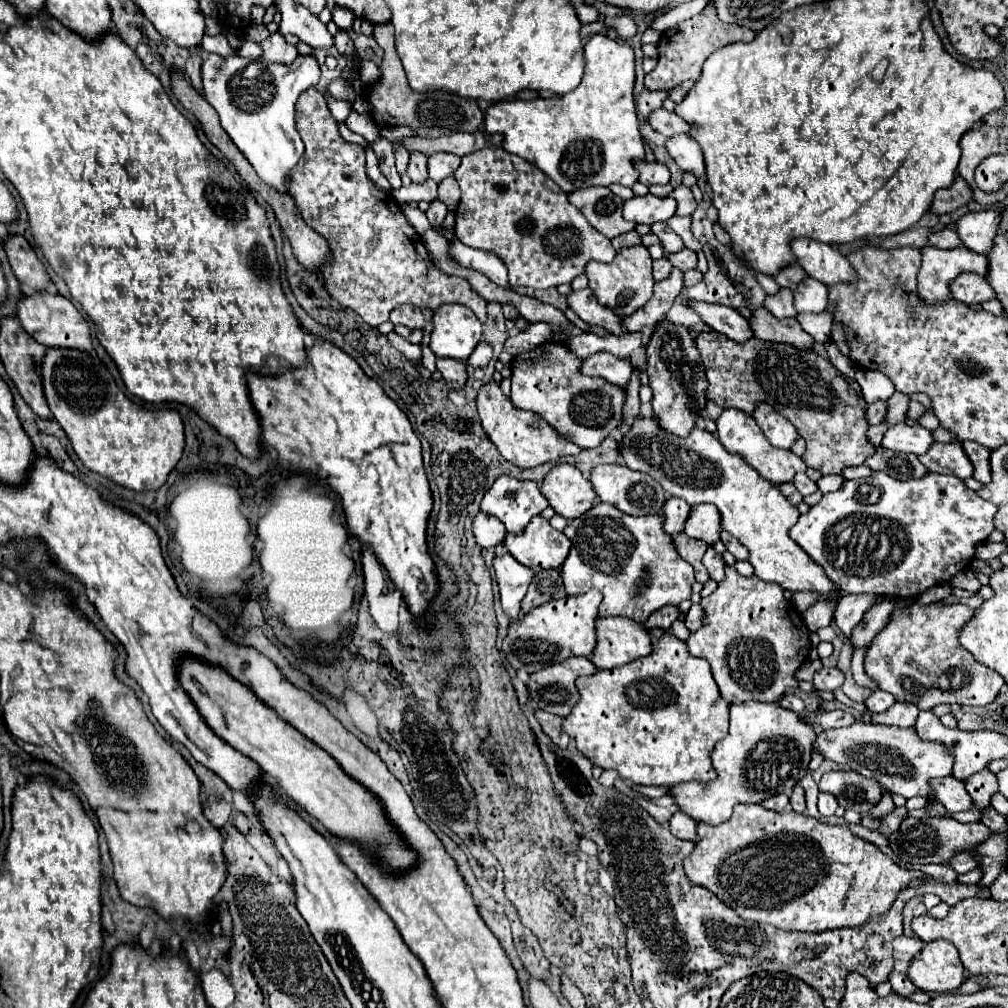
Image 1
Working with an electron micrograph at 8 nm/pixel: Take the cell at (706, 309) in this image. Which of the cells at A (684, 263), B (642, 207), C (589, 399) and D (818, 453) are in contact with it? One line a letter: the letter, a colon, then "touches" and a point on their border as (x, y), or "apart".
A: apart
B: apart
C: apart
D: touches (731, 338)

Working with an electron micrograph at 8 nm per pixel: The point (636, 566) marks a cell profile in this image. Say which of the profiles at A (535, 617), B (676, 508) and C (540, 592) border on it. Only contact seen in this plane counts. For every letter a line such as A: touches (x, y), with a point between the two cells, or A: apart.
A: touches (588, 591)
B: touches (662, 526)
C: touches (563, 582)

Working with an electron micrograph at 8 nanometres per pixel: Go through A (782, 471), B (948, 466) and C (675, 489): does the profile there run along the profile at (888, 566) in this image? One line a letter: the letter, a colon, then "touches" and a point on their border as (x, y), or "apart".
A: apart
B: touches (946, 474)
C: touches (808, 554)

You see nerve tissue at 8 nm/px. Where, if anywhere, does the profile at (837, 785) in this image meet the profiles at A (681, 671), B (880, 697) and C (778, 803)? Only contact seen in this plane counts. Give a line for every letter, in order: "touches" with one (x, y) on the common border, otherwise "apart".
A: apart
B: apart
C: apart

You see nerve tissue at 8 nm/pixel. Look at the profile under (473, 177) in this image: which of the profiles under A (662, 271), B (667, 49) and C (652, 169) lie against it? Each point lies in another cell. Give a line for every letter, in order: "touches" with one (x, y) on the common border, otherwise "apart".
A: apart
B: apart
C: apart

